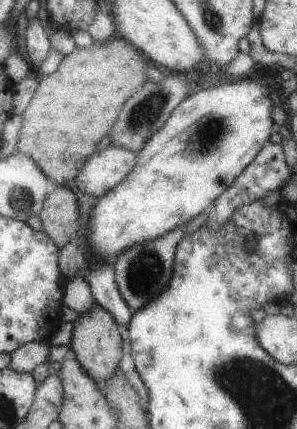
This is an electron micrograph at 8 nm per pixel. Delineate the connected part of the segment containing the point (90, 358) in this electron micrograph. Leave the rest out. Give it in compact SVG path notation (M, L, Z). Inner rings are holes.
M94 305L77 319L72 321L71 339L69 342L70 354L77 363L100 385L104 379L110 376L117 368L118 361L122 355L121 338L116 321L109 315L105 308Z

